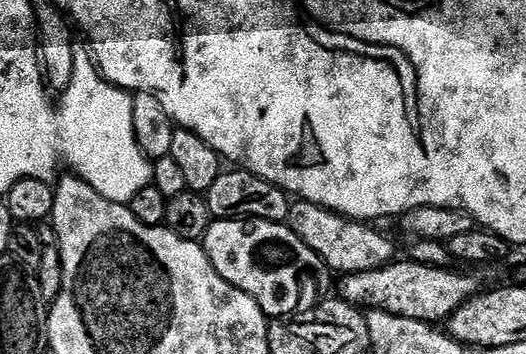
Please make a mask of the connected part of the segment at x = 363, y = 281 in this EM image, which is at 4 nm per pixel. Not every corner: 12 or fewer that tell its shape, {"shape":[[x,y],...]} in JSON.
{"shape":[[410,259],[342,274],[367,311],[441,323],[481,289],[473,274]]}

